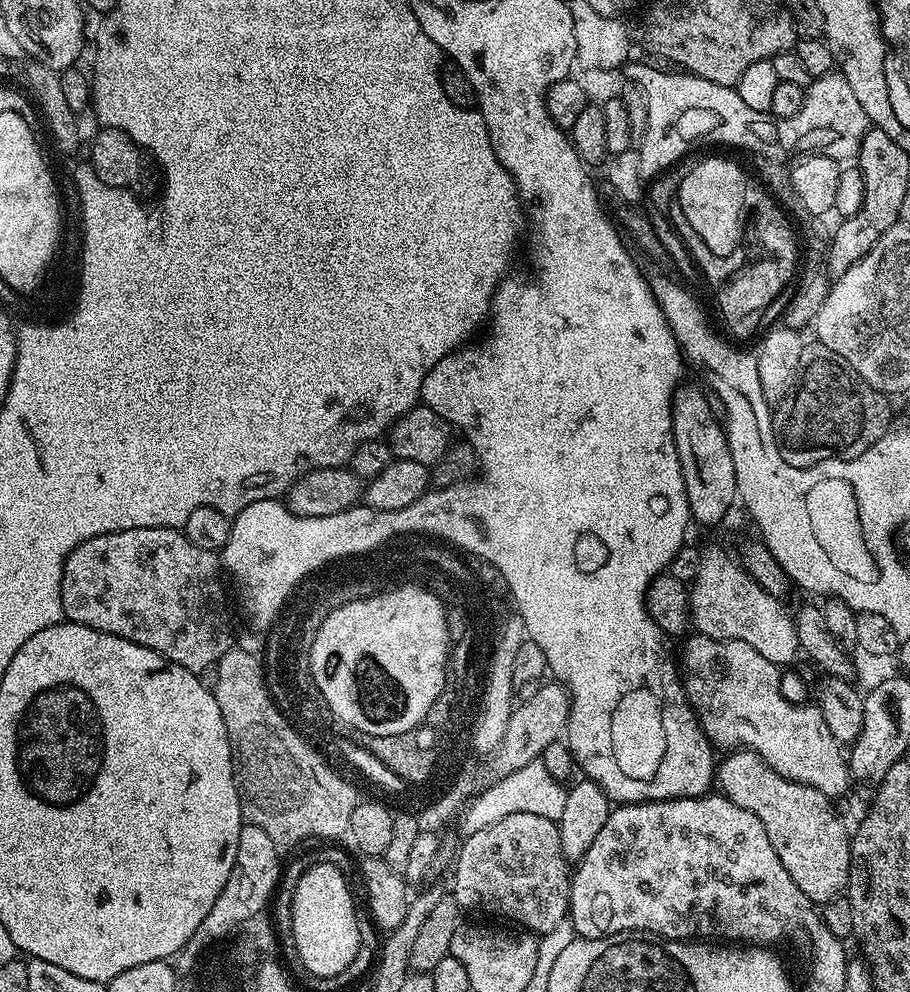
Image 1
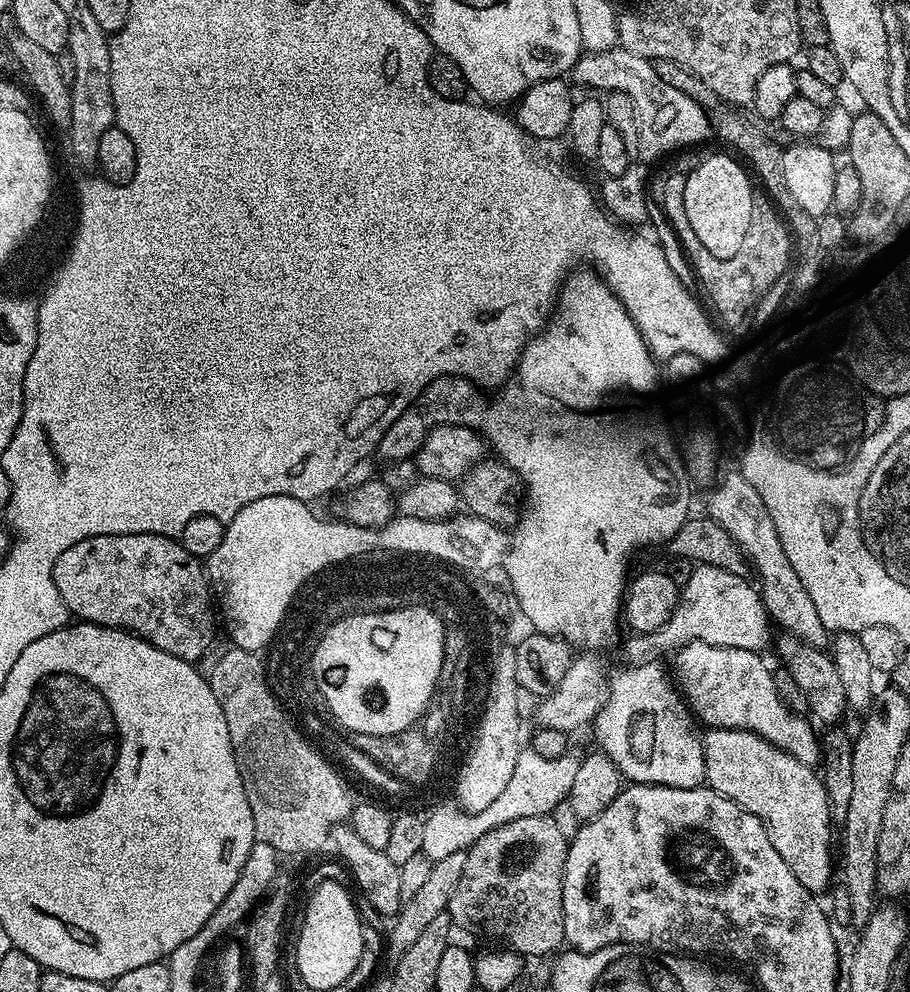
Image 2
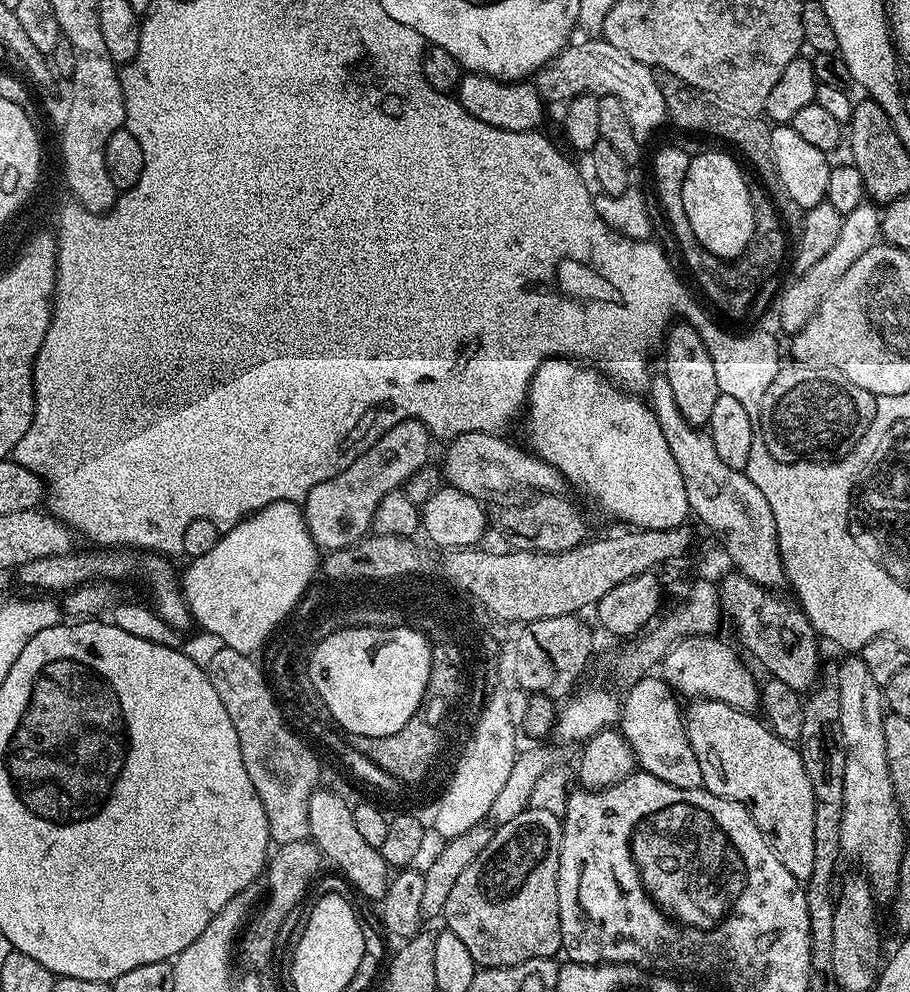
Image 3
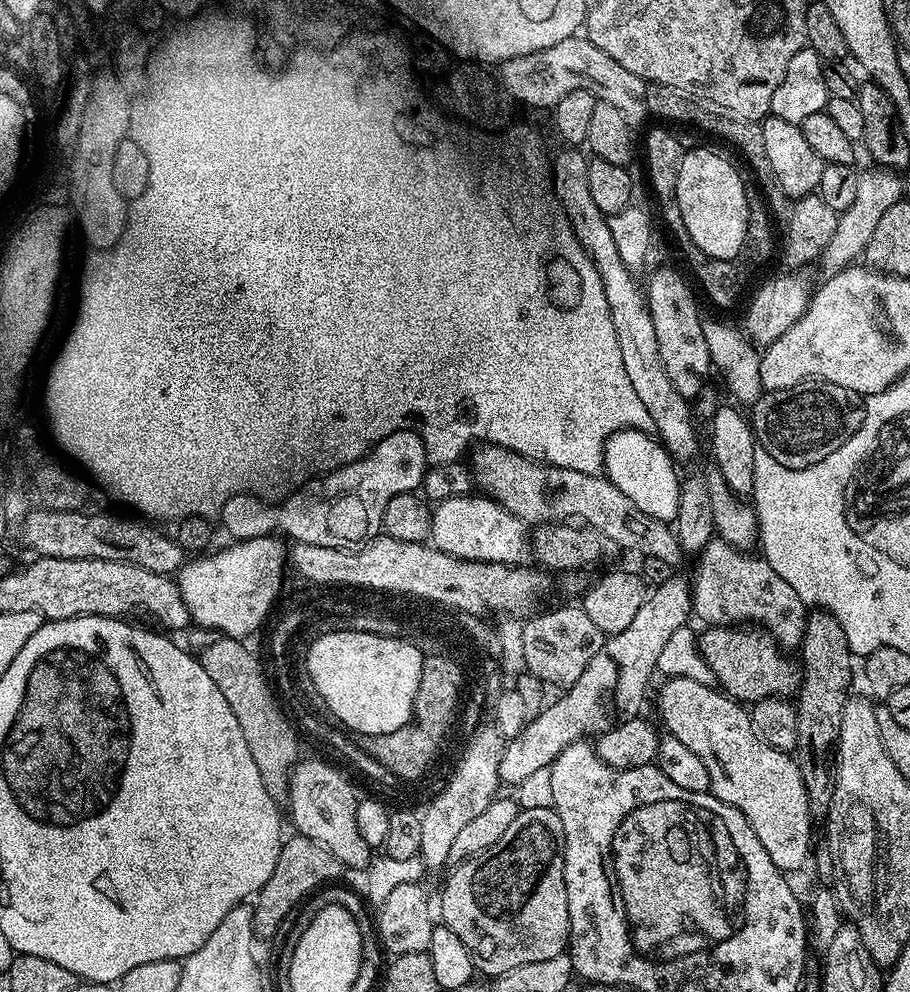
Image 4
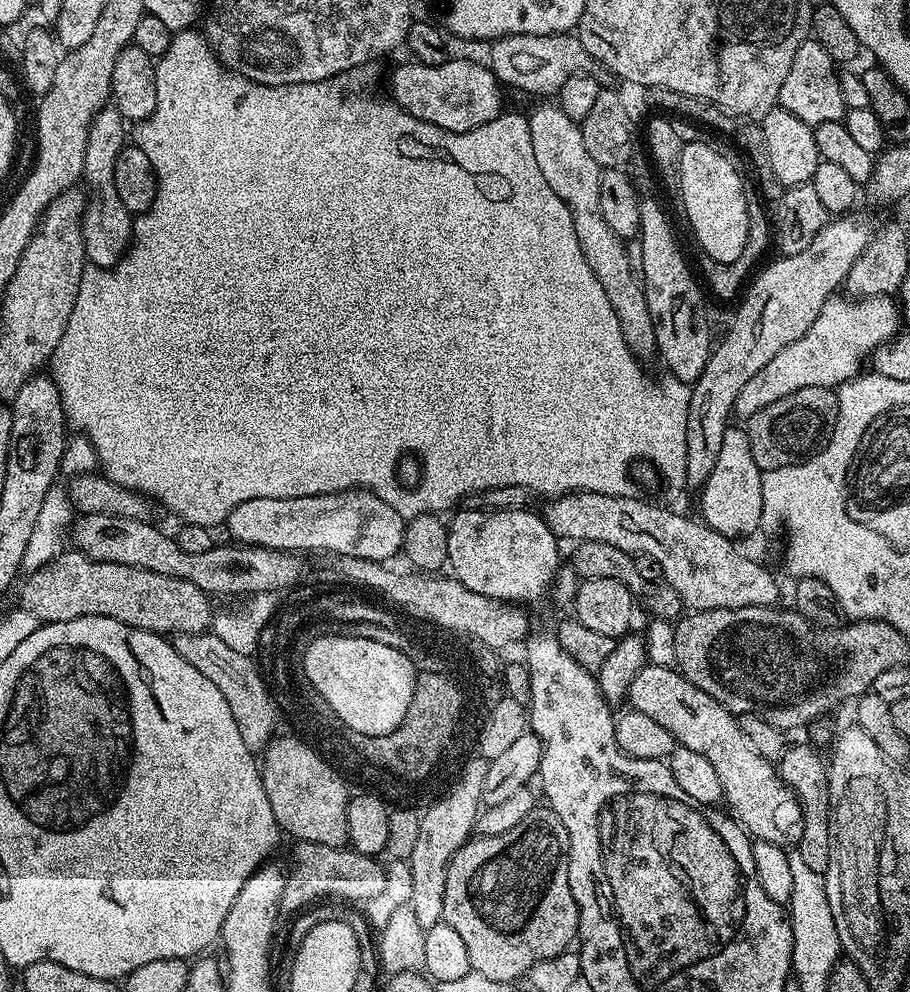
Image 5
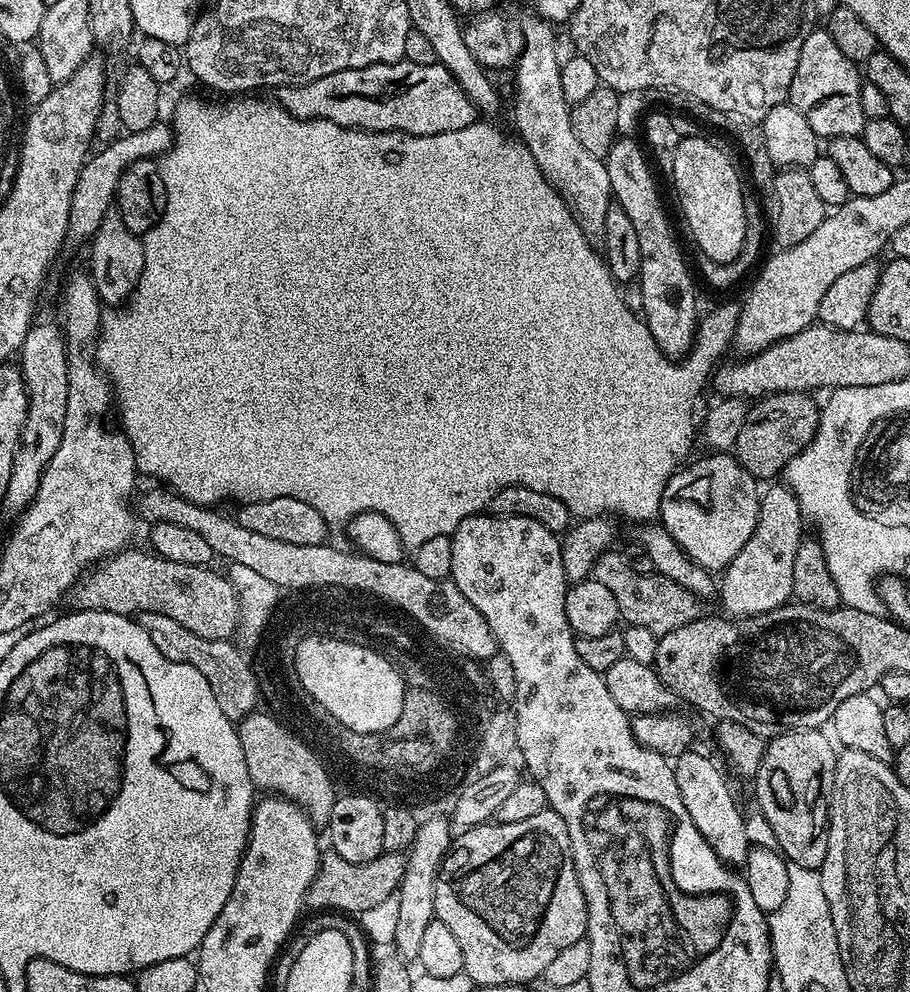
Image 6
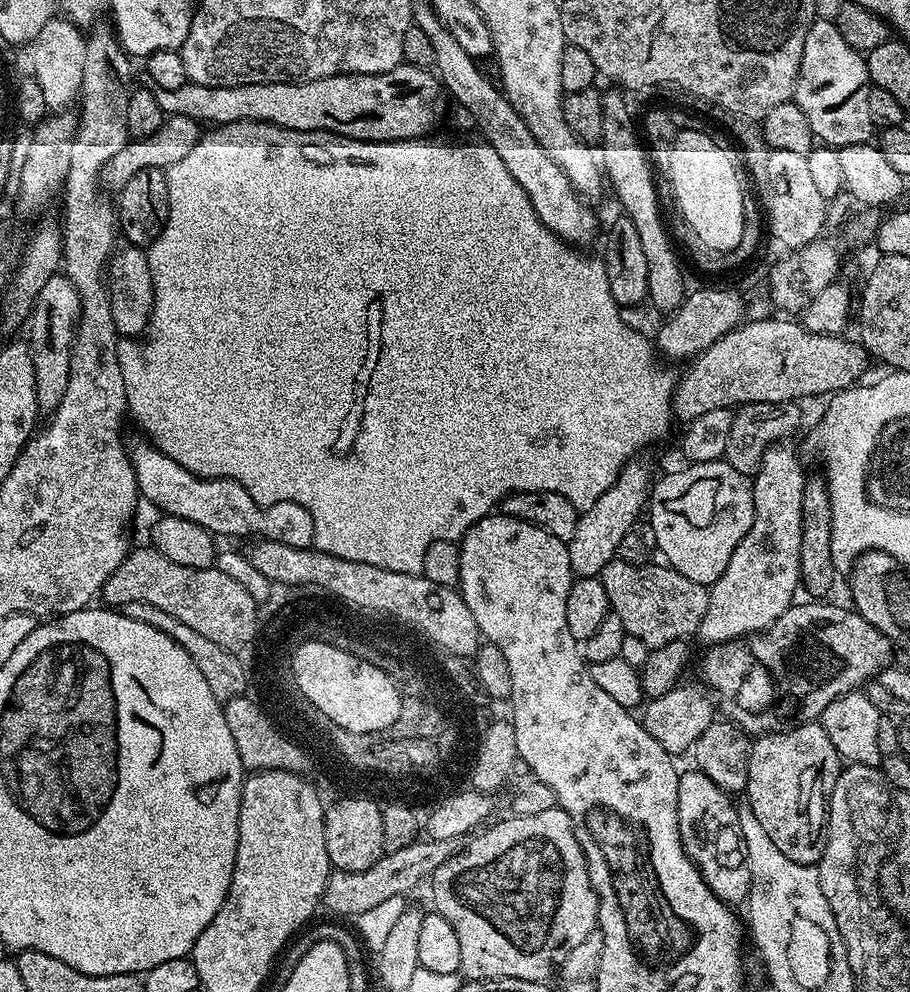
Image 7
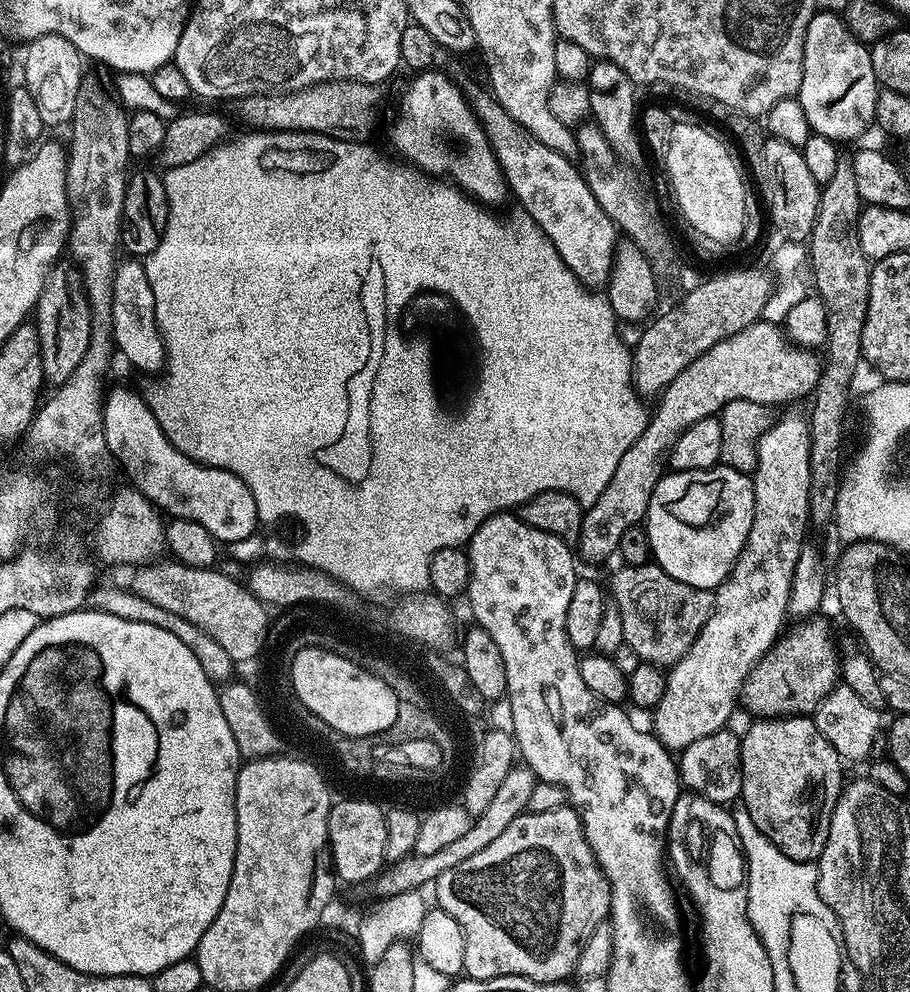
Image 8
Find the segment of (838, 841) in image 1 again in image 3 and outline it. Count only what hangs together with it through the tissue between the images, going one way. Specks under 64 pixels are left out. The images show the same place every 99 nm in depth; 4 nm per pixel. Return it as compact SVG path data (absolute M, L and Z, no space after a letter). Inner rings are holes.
M693 699L684 712L686 734L690 738L690 750L698 758L702 769L702 787L705 792L721 796L724 800L738 802L754 818L758 830L768 840L778 862L794 874L794 878L806 882L814 870L814 786L802 766L800 749L795 743L778 738L768 729L759 715L743 712L740 708L726 706L726 702Z

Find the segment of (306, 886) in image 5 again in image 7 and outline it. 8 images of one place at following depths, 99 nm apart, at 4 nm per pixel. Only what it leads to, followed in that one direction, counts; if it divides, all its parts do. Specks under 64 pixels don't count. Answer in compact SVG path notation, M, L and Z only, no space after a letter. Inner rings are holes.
M425 838L416 840L410 846L402 846L397 852L385 852L374 866L370 866L365 872L341 872L333 871L329 875L324 887L323 907L333 912L333 917L349 916L355 918L366 914L373 906L379 906L381 902L387 902L395 896L407 897L411 888L416 888L420 883L427 881L438 866L442 866L451 856L455 856L462 847L460 840L434 840Z

